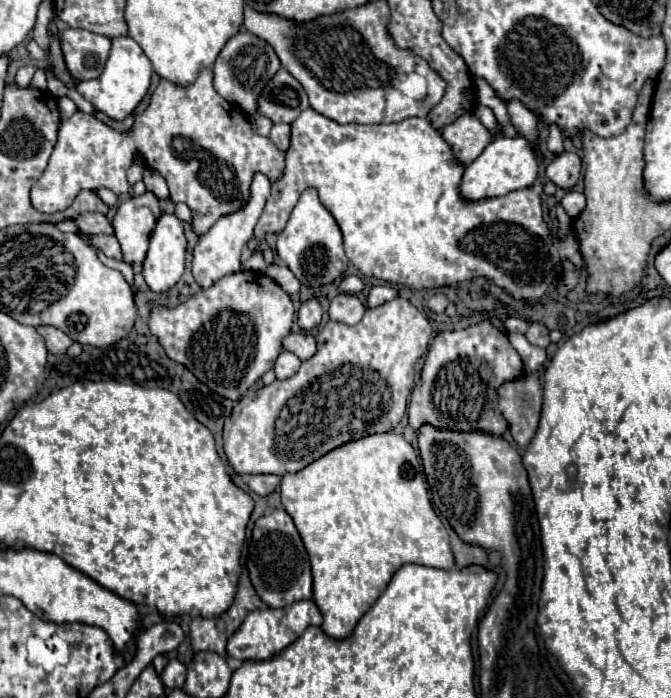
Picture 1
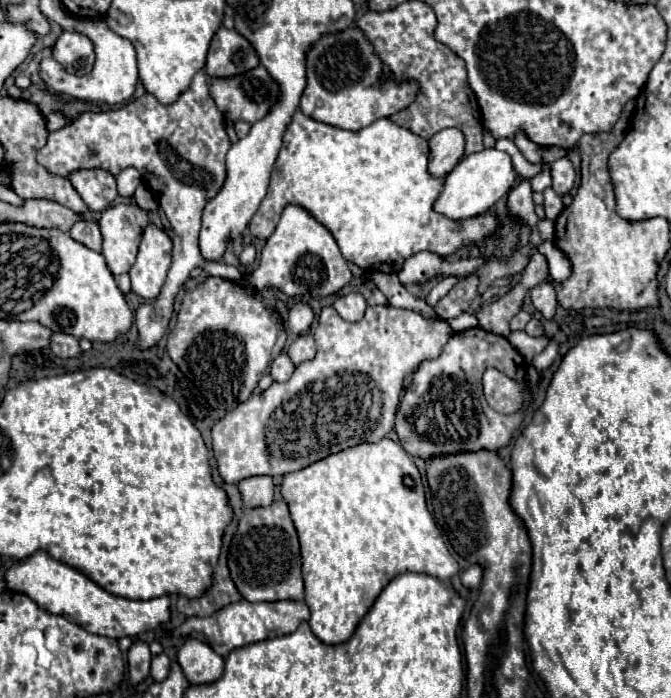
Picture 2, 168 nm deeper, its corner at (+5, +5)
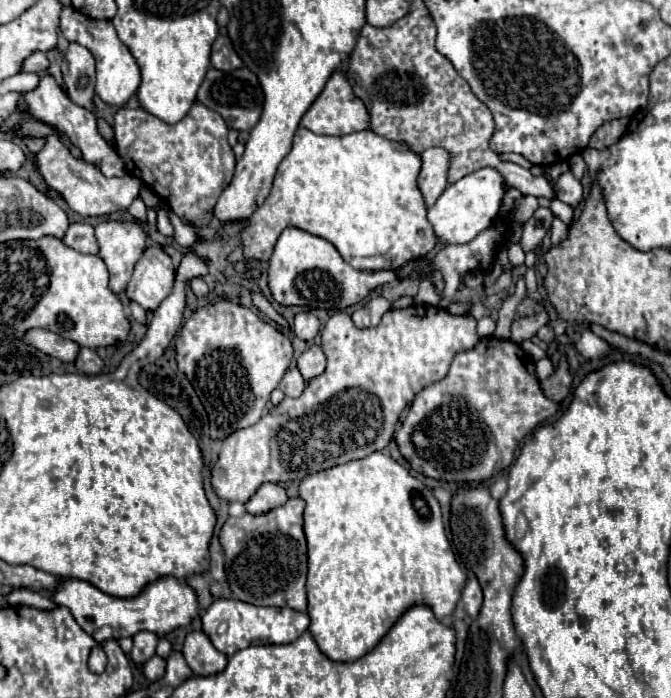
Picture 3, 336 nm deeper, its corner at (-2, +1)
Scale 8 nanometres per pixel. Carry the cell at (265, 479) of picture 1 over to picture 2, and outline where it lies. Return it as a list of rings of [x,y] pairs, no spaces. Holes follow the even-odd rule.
[[[249,477],[249,479],[243,479],[237,487],[247,507],[265,507],[273,503],[275,489],[273,489],[271,477]]]

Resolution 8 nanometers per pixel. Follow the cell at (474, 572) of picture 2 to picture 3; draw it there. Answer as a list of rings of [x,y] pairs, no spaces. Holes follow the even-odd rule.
[[[472,577],[472,579],[468,579],[468,583],[466,583],[466,587],[464,587],[464,597],[462,597],[462,607],[472,615],[472,617],[476,617],[478,613],[474,613],[474,611],[478,611],[481,609],[483,603],[483,592],[478,583],[478,579],[476,577]]]

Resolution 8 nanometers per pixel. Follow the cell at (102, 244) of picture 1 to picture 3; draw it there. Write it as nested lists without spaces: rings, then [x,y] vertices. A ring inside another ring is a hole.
[[[74,223],[68,227],[64,239],[62,239],[68,247],[80,251],[80,253],[98,253],[98,243],[96,243],[96,235],[94,235],[94,227],[88,223]]]

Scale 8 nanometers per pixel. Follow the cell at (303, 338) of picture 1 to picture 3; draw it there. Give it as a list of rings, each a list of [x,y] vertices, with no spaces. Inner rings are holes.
[[[310,345],[298,357],[298,369],[304,379],[312,379],[326,369],[326,357],[324,357],[324,351],[320,349],[320,345]]]

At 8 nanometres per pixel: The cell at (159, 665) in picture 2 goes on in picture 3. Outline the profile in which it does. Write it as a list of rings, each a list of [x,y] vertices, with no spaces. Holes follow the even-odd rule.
[[[154,655],[152,659],[148,659],[148,663],[144,665],[144,675],[148,681],[156,681],[164,677],[164,667],[166,667],[166,659]]]

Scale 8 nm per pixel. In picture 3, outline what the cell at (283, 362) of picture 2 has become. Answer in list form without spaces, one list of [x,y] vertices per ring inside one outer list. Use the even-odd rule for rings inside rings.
[[[288,369],[280,381],[280,389],[284,391],[284,395],[288,397],[298,397],[304,389],[304,377],[300,375],[298,369]]]

